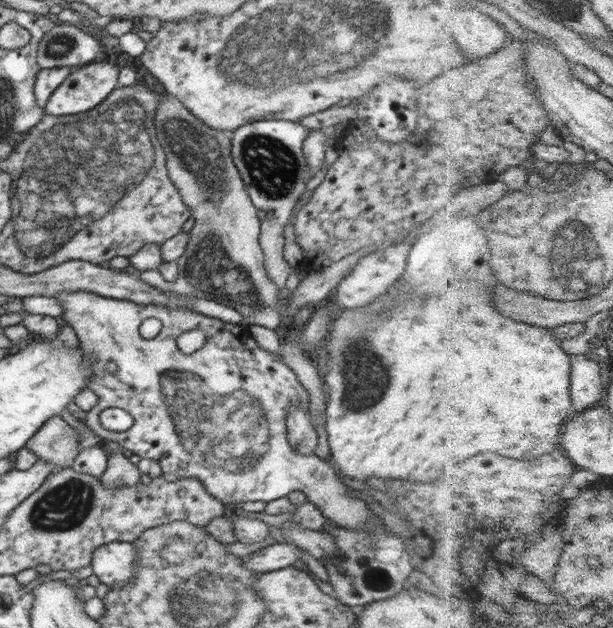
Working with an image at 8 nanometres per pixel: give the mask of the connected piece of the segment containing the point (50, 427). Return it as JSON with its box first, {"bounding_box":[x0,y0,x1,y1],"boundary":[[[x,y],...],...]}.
{"bounding_box":[26,416,80,473],"boundary":[[[52,416],[26,442],[38,458],[54,465],[53,473],[62,469],[72,469],[72,463],[80,451],[78,430],[64,425],[60,416]]]}

